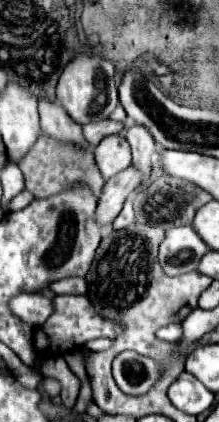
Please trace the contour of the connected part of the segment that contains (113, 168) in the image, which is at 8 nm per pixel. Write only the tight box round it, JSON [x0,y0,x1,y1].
[94,134,132,180]

